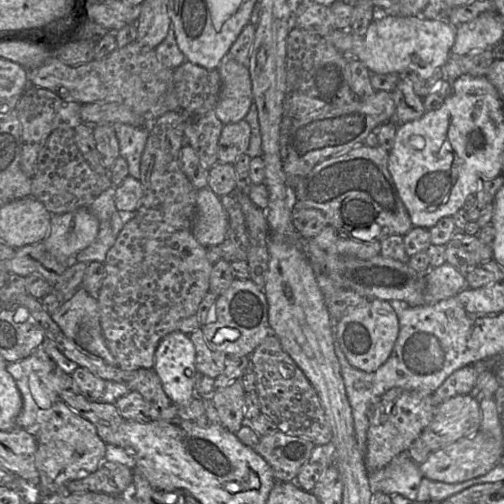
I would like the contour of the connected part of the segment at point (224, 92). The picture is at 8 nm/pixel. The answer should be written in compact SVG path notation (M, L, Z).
M223 57L217 70L221 89L214 108L216 115L223 124L240 121L246 117L254 102L249 69L233 59L224 60Z

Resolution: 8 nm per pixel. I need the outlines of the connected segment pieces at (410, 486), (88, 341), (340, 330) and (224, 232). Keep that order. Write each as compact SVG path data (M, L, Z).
M407 451L394 457L389 464L369 474L369 482L373 494L383 492L388 495L398 493L417 502L419 484L423 478L416 464Z
M83 287L77 288L69 299L62 299L58 309L50 313L50 316L66 337L75 341L89 353L102 358L106 363L117 366L117 360L108 349L102 333L97 299Z
M365 299L355 307L349 307L336 321L335 331L341 349L349 363L364 372L374 372L389 358L399 333L398 317L388 301Z
M208 186L197 191L196 211L191 228L196 240L205 248L220 245L228 237L229 216L220 196Z

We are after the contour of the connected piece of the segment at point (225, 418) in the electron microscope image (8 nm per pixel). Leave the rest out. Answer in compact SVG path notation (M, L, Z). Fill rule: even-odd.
M241 379L227 387L215 389L211 394L211 401L217 409L221 424L232 433L237 433L246 424L245 394Z

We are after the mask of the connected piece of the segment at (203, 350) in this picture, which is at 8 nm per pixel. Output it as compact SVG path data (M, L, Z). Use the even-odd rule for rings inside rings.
M202 327L189 335L196 351L196 371L212 379L216 379L225 369L228 357L211 350L204 338Z

